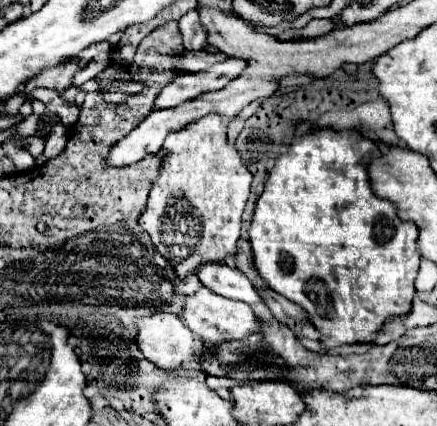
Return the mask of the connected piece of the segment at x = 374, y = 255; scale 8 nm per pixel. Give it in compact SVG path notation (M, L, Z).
M353 130L295 134L289 152L271 170L249 226L253 260L261 278L273 292L307 312L307 320L319 330L319 340L327 350L341 344L373 342L389 318L409 314L415 298L415 276L421 260L417 252L419 230L413 222L401 222L389 200L373 194L367 164L377 156L377 144Z

